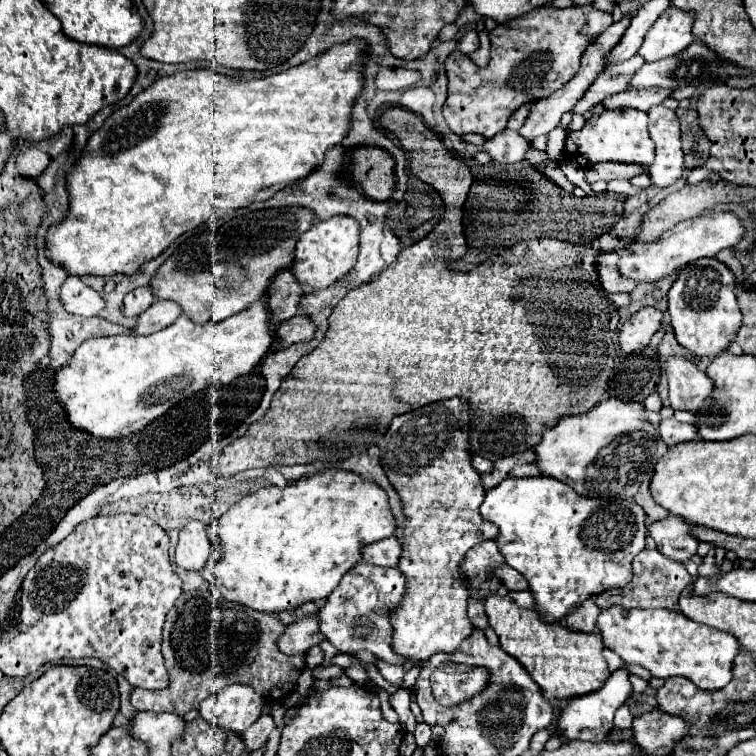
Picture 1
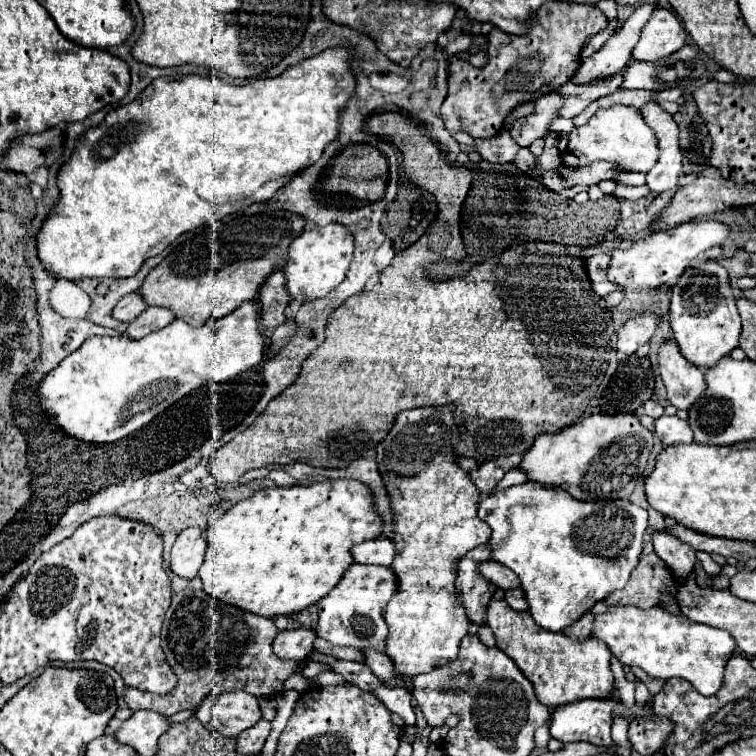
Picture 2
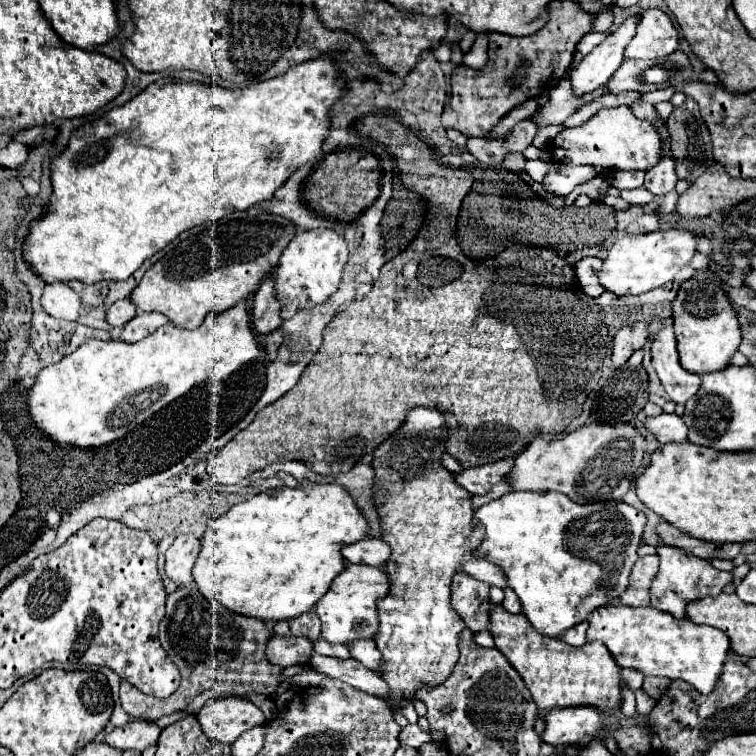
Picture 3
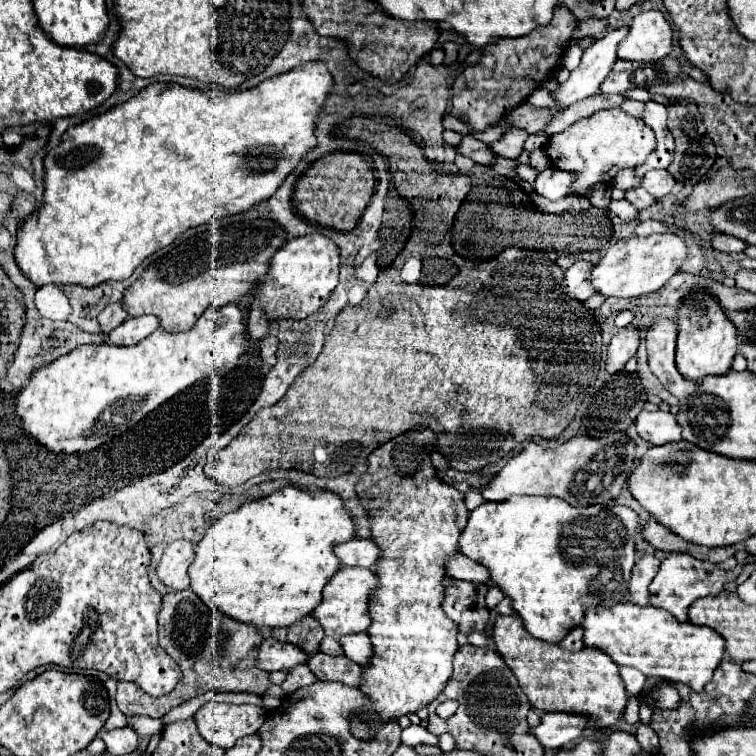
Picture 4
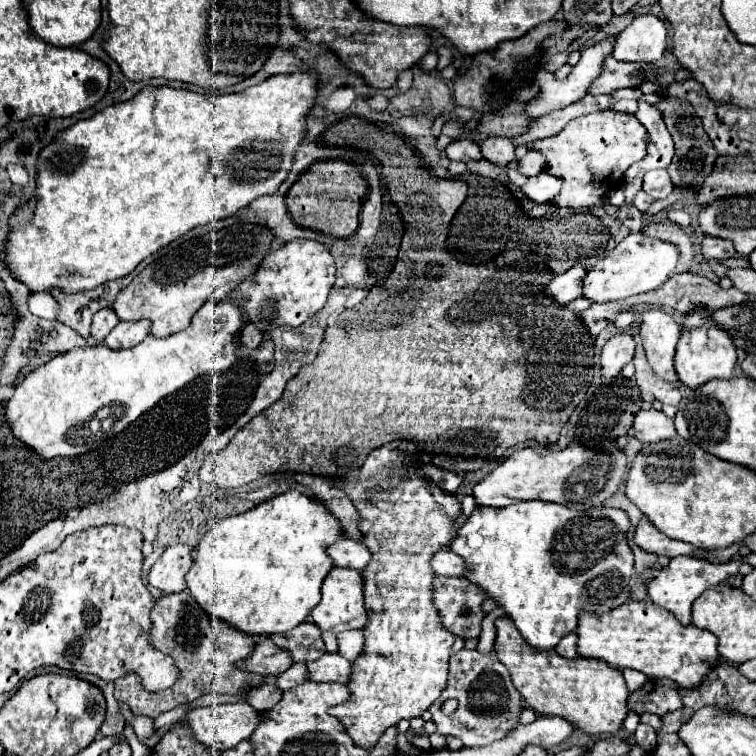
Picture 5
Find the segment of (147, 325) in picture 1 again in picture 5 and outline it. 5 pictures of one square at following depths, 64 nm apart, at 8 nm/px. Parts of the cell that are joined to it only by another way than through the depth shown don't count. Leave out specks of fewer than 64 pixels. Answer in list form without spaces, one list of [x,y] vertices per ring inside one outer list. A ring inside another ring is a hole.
[[[120,322],[104,340],[104,344],[112,350],[122,350],[136,346],[146,338],[146,322]]]

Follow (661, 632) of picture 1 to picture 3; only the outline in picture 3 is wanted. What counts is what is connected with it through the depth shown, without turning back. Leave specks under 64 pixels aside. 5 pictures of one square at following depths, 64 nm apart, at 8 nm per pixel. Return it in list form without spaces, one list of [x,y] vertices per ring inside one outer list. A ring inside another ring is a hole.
[[[606,604],[590,614],[586,638],[588,642],[600,640],[610,650],[612,658],[620,668],[634,668],[634,670],[640,670],[644,676],[664,676],[670,680],[684,680],[690,686],[694,686],[700,694],[710,694],[710,690],[714,690],[714,682],[722,670],[722,662],[730,652],[730,640],[722,634],[722,630],[694,624],[688,618],[678,620],[672,614],[666,614],[652,606],[632,608],[624,604]]]

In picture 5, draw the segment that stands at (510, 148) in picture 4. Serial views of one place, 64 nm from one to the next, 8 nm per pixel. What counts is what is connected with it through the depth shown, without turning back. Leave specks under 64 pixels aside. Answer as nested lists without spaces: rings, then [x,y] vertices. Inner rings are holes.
[[[488,138],[480,144],[482,160],[496,164],[496,166],[506,166],[514,158],[514,144],[512,138]]]

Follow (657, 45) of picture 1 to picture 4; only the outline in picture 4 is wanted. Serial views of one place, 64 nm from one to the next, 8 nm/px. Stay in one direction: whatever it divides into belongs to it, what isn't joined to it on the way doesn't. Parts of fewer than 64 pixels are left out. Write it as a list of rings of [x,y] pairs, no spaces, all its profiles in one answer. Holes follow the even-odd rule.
[[[646,10],[634,16],[628,36],[618,46],[620,60],[658,62],[672,50],[672,28],[664,14]]]

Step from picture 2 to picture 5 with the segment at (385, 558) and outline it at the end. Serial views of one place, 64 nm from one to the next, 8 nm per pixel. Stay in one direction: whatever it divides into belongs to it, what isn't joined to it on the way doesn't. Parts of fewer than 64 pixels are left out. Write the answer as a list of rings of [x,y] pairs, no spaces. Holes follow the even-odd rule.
[[[340,538],[334,544],[326,548],[330,554],[334,566],[342,568],[354,568],[354,570],[364,570],[366,564],[370,562],[370,552],[366,552],[366,546],[362,542],[354,542],[350,538]]]

